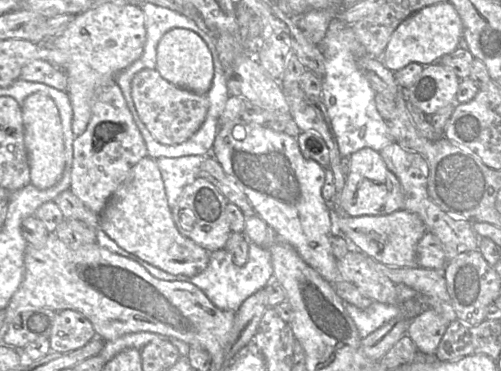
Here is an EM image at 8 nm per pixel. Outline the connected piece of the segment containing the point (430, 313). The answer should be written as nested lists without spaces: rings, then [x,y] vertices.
[[[425,308],[409,324],[408,335],[419,352],[434,355],[449,323],[432,308]]]

